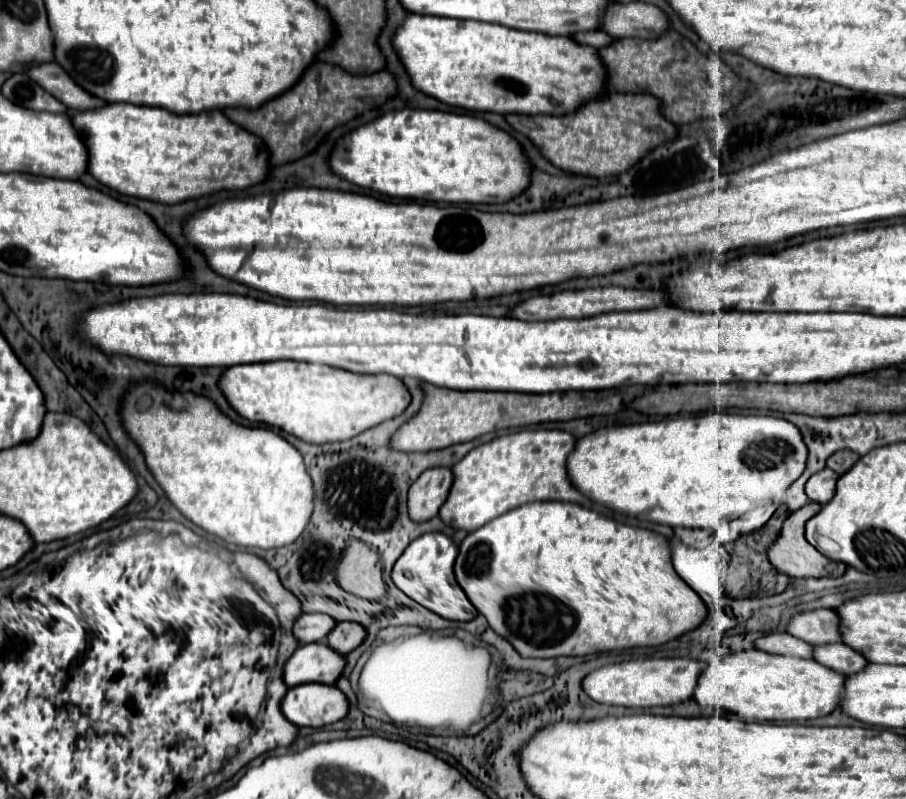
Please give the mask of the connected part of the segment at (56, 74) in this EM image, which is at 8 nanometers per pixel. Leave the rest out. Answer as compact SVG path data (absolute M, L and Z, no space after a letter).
M56 62L32 66L26 74L30 78L34 78L34 82L38 82L46 92L50 92L62 104L66 104L66 108L70 108L70 110L84 112L84 110L94 110L94 108L106 106L104 100L94 98L86 90L82 90Z

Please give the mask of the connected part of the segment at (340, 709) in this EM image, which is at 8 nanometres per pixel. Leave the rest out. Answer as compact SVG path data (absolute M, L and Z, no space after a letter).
M300 684L284 696L282 712L296 726L322 728L346 718L348 698L336 686Z

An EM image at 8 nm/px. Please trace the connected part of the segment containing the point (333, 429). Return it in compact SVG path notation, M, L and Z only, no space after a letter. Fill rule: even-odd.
M264 362L254 366L232 366L222 378L222 392L228 402L234 406L238 414L252 422L264 422L268 426L276 426L296 438L310 444L326 444L326 442L342 442L350 436L356 436L368 428L374 428L390 418L400 416L412 396L400 378L390 378L390 374L354 374L348 370L338 370L326 364L306 364L306 362Z

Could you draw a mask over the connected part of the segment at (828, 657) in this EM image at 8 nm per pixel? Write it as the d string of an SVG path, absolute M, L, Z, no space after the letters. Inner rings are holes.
M826 644L826 646L816 646L814 648L814 660L822 662L824 666L840 672L840 674L856 674L868 666L868 660L852 650L846 644Z

